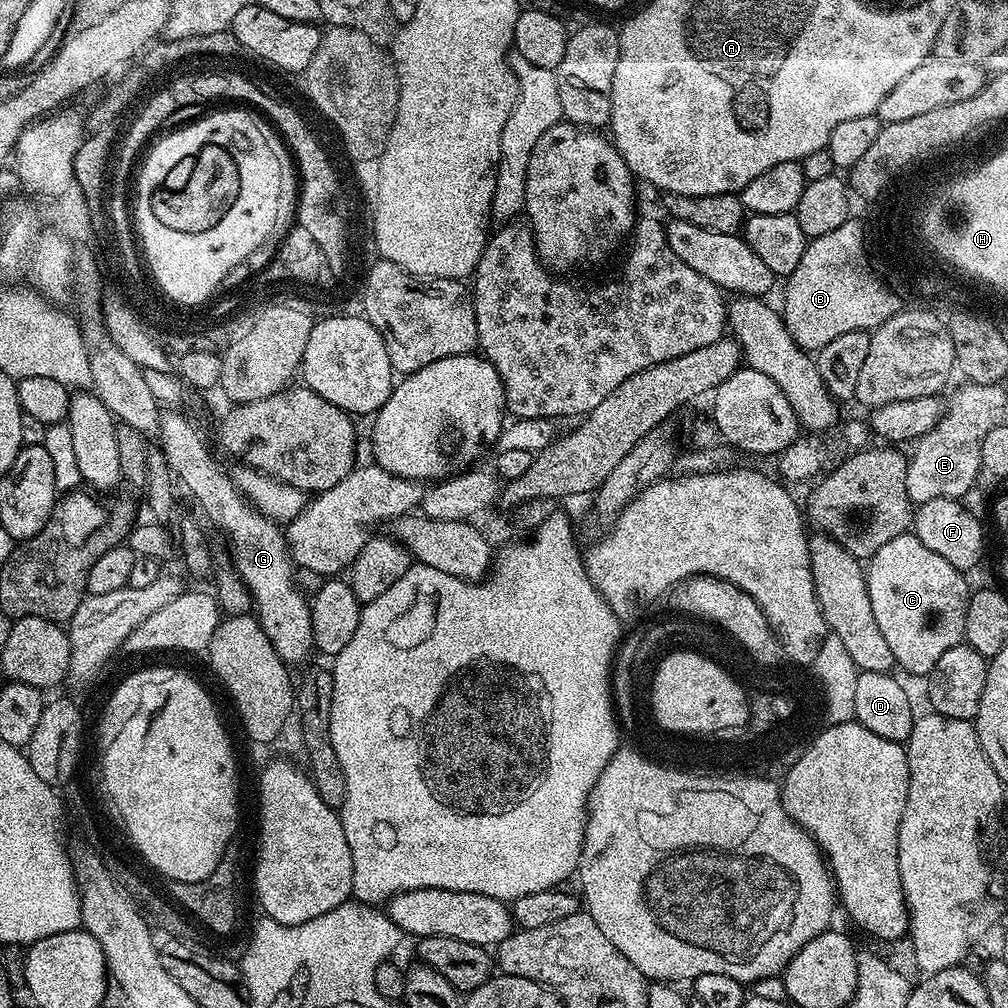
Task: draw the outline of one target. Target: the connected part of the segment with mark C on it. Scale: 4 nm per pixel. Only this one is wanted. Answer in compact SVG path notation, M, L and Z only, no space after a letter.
M905 534L890 538L882 550L874 553L867 561L866 575L870 610L874 610L878 630L882 630L886 646L890 646L890 654L910 675L927 677L938 658L964 640L970 595L965 573L922 546L916 535Z

